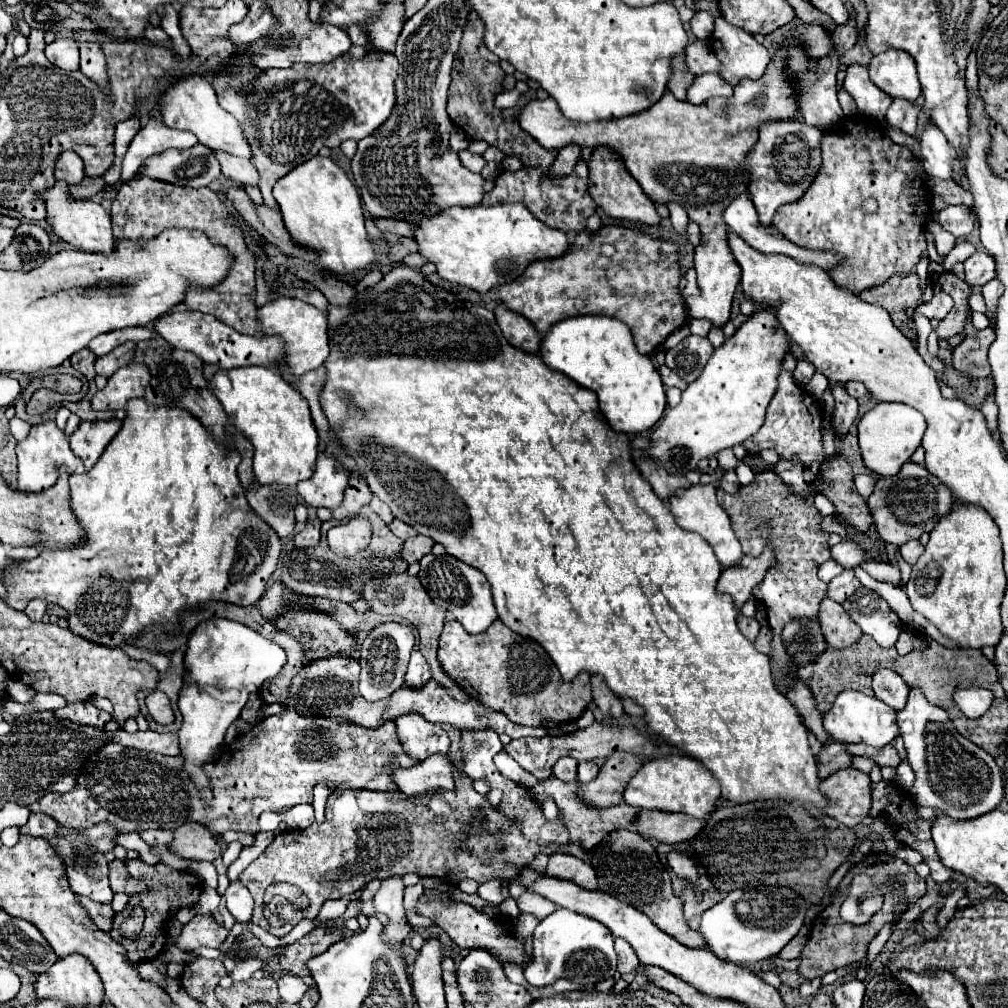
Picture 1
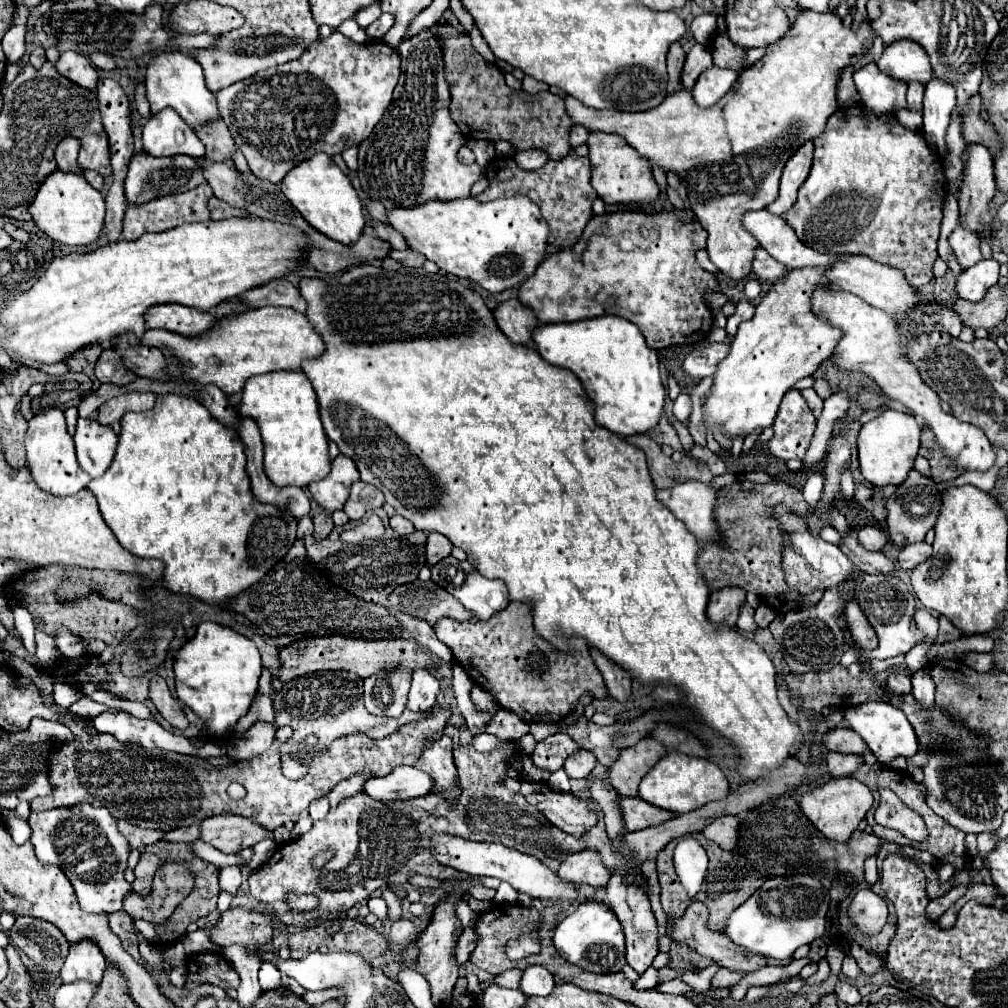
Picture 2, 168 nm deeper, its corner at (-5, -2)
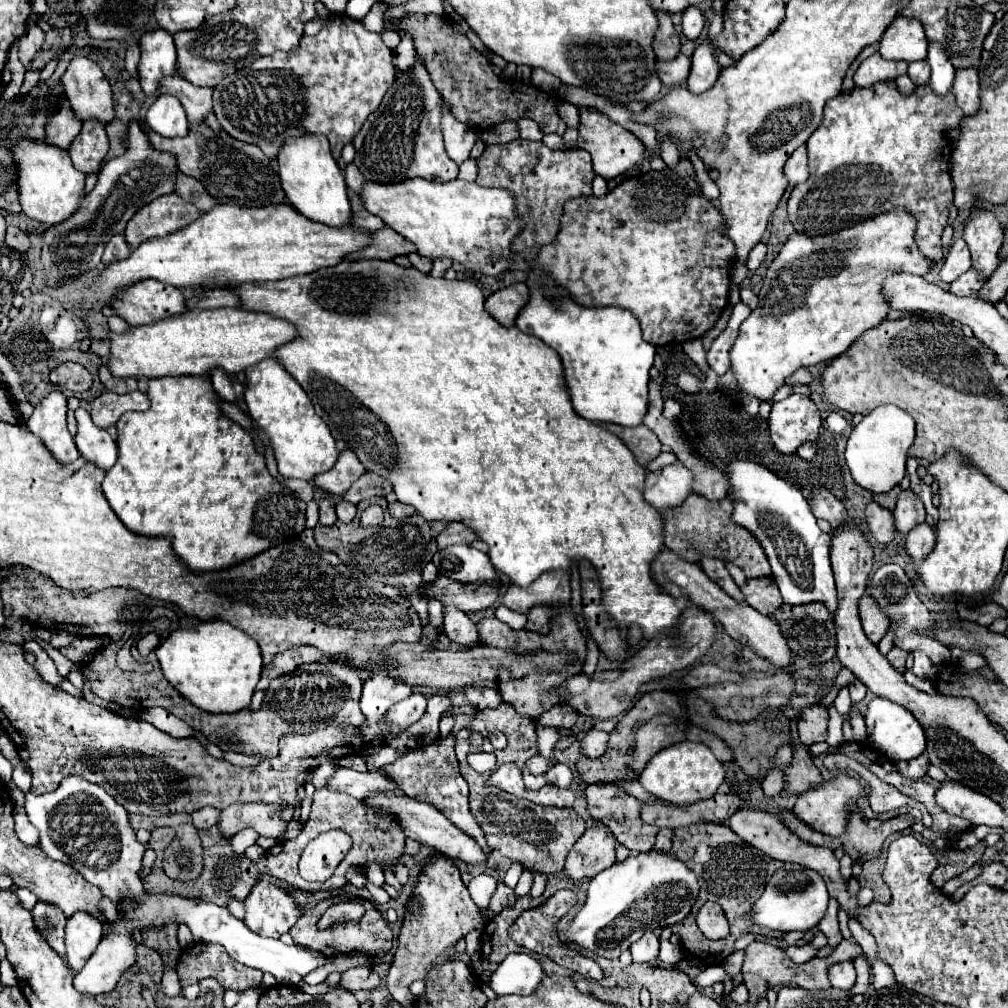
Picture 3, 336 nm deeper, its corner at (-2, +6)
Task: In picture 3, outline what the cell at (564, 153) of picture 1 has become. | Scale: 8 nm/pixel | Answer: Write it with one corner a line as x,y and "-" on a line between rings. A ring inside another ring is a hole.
560,103
560,117
568,127
578,129
580,127
580,109
572,103

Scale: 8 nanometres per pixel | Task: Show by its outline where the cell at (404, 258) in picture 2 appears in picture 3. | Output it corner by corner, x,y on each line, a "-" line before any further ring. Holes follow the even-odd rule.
410,253
408,259
410,259
410,263
412,263
418,271
426,271
426,273
428,273
430,267
432,267
432,259
422,257
422,255
418,255
418,253

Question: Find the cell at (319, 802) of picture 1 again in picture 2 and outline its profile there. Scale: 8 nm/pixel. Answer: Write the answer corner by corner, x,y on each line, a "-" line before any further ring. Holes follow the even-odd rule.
363,771
363,773
359,773
359,775
353,775
353,779
339,781
339,783
331,789
331,793
329,793
329,803
331,803
331,807
337,805
341,799
359,793
361,787
363,787
363,783
365,783
369,777
371,777
371,771

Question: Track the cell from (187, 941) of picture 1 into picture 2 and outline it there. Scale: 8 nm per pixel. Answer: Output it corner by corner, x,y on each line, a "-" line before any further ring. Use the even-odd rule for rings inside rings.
235,907
223,913
219,927
213,931
213,943
221,947
229,947
231,943
259,947
271,943
273,933
275,921
269,913
249,907

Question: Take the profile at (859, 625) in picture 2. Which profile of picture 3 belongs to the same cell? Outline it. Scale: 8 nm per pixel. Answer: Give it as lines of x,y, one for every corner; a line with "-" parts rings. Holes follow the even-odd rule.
864,595
858,607
860,607
860,621
862,621
866,637
872,643
880,643
880,639
888,631
888,619
884,617
884,613
880,613
880,609
876,607
876,601
870,595

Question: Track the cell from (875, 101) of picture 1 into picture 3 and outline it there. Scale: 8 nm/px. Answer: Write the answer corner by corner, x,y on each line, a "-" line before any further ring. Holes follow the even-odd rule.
874,53
860,63
858,71
854,73
854,81
858,87
872,87
880,81
894,81
896,77
906,73
906,67
908,63
904,61
886,61
878,53

